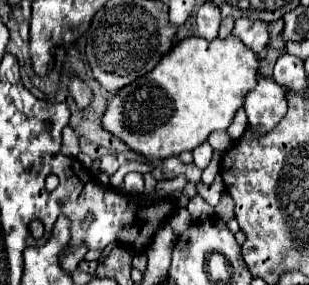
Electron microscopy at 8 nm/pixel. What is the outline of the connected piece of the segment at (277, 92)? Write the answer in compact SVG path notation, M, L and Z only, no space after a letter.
M259 77L245 99L247 129L257 137L269 133L287 113L287 93L273 81Z

